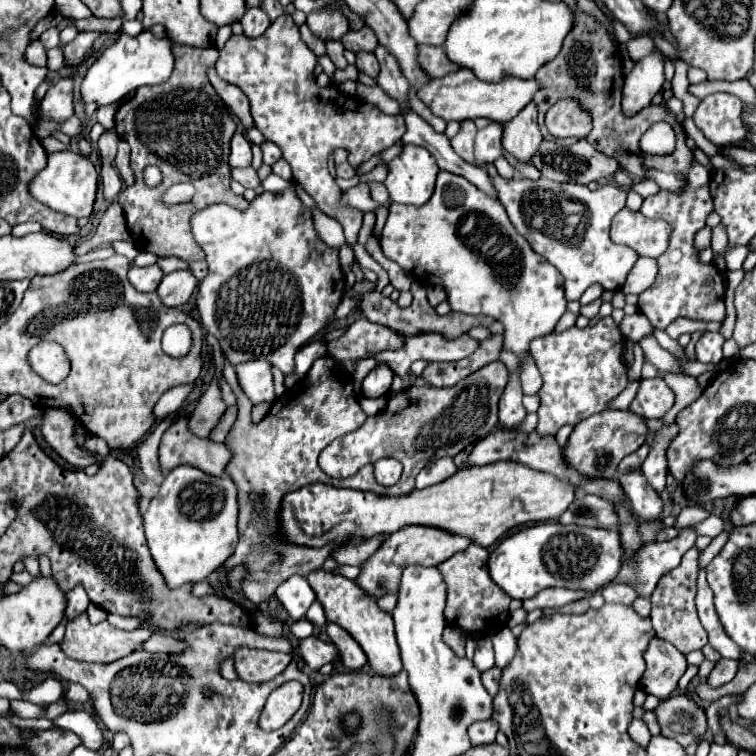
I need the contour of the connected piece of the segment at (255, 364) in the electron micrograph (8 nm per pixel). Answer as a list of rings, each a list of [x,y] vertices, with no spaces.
[[[248,361],[236,365],[236,373],[244,393],[256,405],[260,401],[274,401],[274,377],[268,361]]]

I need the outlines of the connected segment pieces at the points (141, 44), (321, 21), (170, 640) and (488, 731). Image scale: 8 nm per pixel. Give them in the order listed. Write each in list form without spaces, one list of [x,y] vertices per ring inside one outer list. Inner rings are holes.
[[[142,31],[136,37],[130,37],[122,33],[110,47],[106,47],[100,57],[88,67],[86,77],[82,81],[82,103],[98,103],[110,105],[130,91],[142,87],[142,85],[158,85],[170,79],[174,69],[174,55],[172,55],[172,43],[168,37],[154,37],[150,31]]]
[[[318,11],[318,13],[310,13],[308,19],[306,19],[306,25],[310,27],[310,31],[320,37],[322,41],[328,41],[328,39],[342,39],[348,31],[348,21],[342,17],[342,15],[336,15],[336,13],[324,13],[324,11]]]
[[[156,631],[156,633],[142,645],[142,649],[146,649],[146,651],[156,651],[156,653],[182,653],[182,651],[186,649],[186,643],[174,639],[174,637],[168,635],[168,633]]]
[[[486,719],[486,721],[478,721],[474,725],[470,725],[468,735],[472,745],[484,745],[484,743],[494,743],[498,733],[498,723],[494,719]]]

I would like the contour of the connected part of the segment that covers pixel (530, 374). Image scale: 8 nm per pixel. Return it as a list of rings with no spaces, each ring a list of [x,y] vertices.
[[[528,357],[524,359],[524,365],[522,365],[522,389],[526,395],[536,395],[542,387],[542,379],[540,379],[540,373],[534,365],[534,359]]]

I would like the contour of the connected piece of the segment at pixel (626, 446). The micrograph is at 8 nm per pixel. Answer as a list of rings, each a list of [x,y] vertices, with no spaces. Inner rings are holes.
[[[606,409],[602,413],[596,413],[584,421],[580,421],[568,441],[568,447],[564,449],[566,459],[574,469],[578,469],[582,475],[588,477],[616,477],[618,463],[636,451],[646,441],[646,419],[632,413],[632,411],[620,411],[620,409]]]

